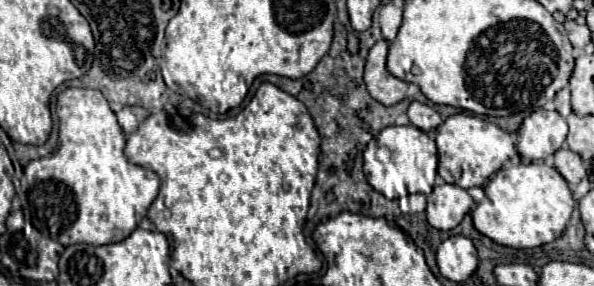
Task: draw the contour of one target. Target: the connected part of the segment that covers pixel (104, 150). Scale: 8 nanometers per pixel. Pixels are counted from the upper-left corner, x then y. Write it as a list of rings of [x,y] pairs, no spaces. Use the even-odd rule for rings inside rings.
[[[66,88],[64,92],[58,94],[56,114],[60,118],[58,148],[50,156],[32,160],[24,168],[22,192],[18,194],[18,198],[22,202],[22,212],[26,220],[34,228],[38,228],[44,236],[58,240],[62,246],[78,242],[100,246],[124,240],[140,224],[150,204],[158,196],[160,188],[158,174],[138,164],[130,164],[130,160],[124,156],[126,134],[122,132],[118,116],[114,116],[102,92],[92,88]]]

